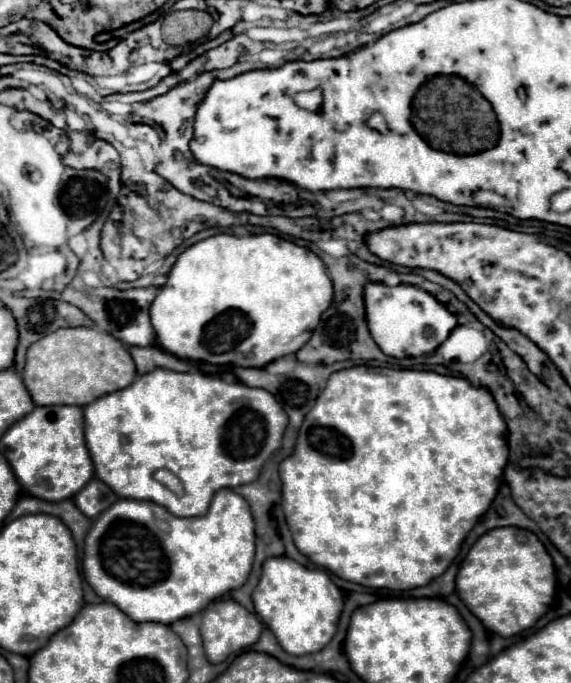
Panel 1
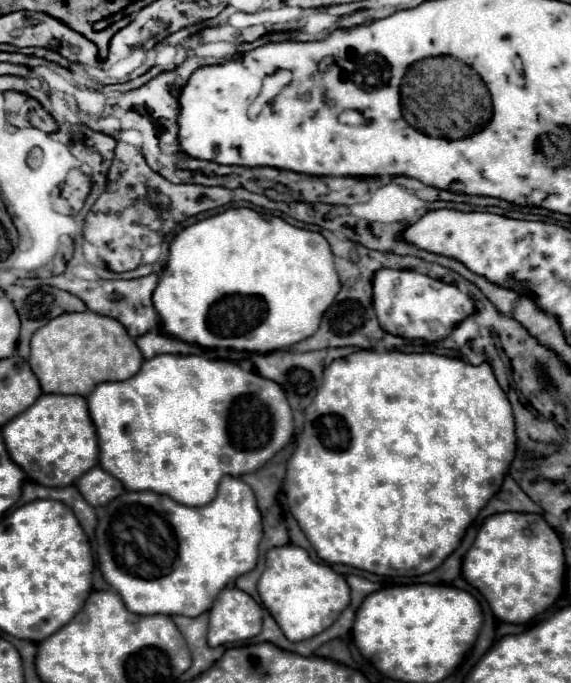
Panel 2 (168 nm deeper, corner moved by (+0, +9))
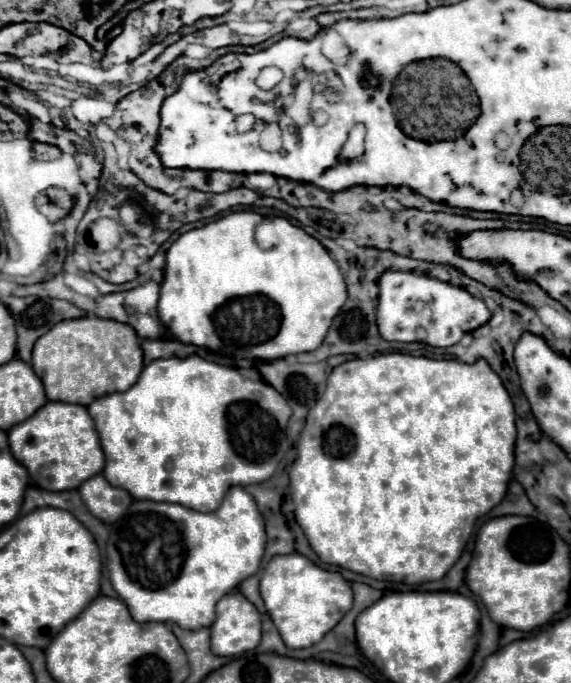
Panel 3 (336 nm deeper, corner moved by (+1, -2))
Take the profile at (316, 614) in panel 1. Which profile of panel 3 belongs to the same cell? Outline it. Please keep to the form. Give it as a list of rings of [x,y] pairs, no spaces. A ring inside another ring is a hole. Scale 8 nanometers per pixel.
[[[298,552],[274,556],[270,560],[260,580],[260,594],[288,648],[308,648],[320,642],[322,636],[330,632],[352,608],[350,582],[340,572],[320,568]]]

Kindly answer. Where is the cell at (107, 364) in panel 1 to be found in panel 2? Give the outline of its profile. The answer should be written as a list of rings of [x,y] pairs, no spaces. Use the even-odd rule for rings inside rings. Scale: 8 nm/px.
[[[83,311],[63,313],[51,319],[43,329],[37,329],[31,339],[29,365],[39,379],[43,393],[87,397],[99,383],[133,377],[143,365],[143,355],[119,321]]]

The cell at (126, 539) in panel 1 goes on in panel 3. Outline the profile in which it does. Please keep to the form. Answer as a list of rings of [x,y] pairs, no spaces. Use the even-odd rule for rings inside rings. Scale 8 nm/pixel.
[[[234,486],[214,512],[196,512],[170,502],[132,502],[128,512],[110,526],[106,556],[112,586],[130,608],[136,622],[174,622],[180,628],[198,630],[214,622],[216,602],[258,570],[264,546],[266,530],[262,514],[254,498],[242,486]]]

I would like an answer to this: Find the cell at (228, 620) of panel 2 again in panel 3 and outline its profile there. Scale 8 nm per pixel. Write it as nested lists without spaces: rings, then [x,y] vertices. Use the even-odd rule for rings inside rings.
[[[240,592],[226,594],[218,604],[216,604],[216,622],[210,626],[212,630],[212,652],[218,656],[238,656],[242,652],[254,650],[260,642],[260,612],[256,606],[242,596]]]

